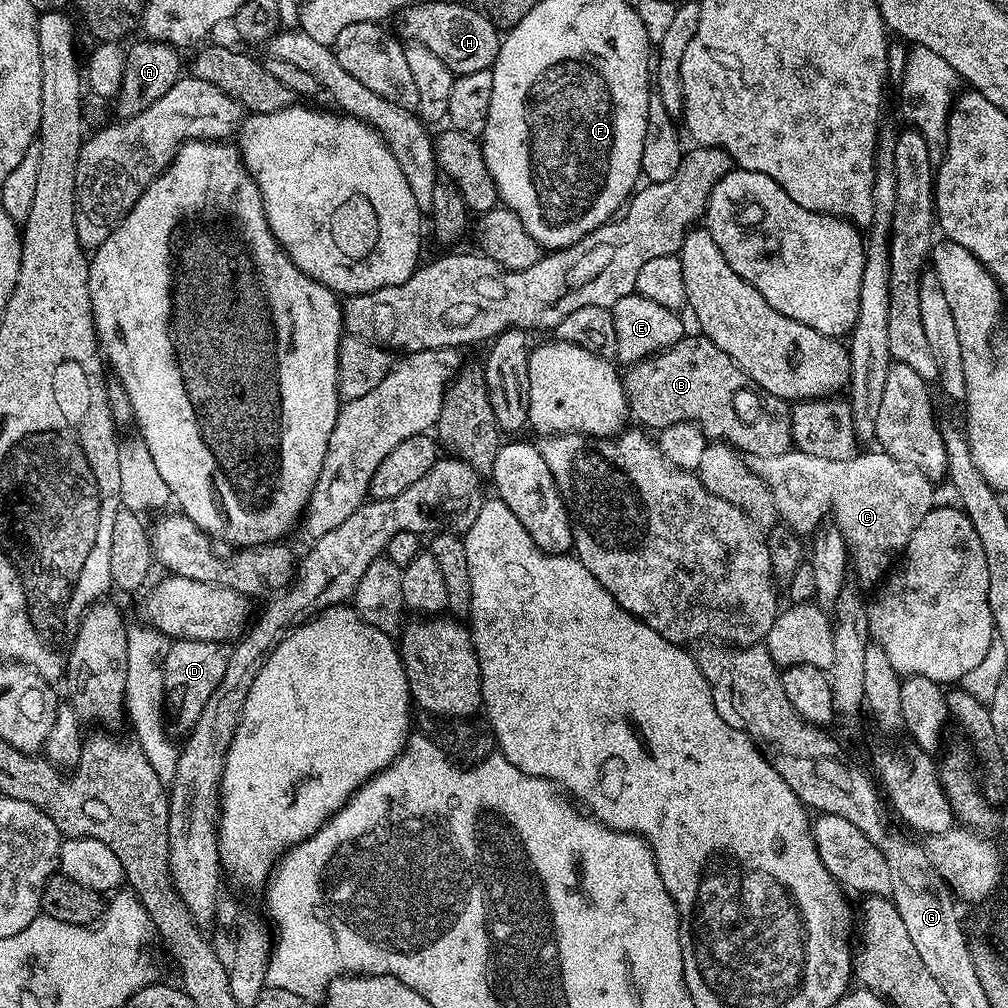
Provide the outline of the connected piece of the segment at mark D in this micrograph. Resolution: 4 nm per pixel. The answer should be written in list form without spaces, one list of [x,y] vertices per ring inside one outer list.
[[[177,639],[169,643],[168,653],[164,659],[164,674],[166,677],[166,712],[170,724],[180,731],[180,734],[191,732],[198,722],[206,701],[218,682],[222,682],[222,673],[226,671],[229,649],[218,641],[198,641]]]

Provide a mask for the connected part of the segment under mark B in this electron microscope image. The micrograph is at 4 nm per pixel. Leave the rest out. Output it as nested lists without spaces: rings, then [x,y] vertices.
[[[703,334],[695,335],[685,335],[673,348],[665,348],[637,364],[627,365],[622,379],[631,419],[641,420],[636,422],[648,430],[659,430],[683,420],[691,421],[701,428],[709,441],[730,444],[737,452],[749,457],[777,456],[789,451],[793,447],[789,401],[762,390],[736,365],[730,354],[718,350],[718,346],[714,346],[714,342],[707,340]]]

